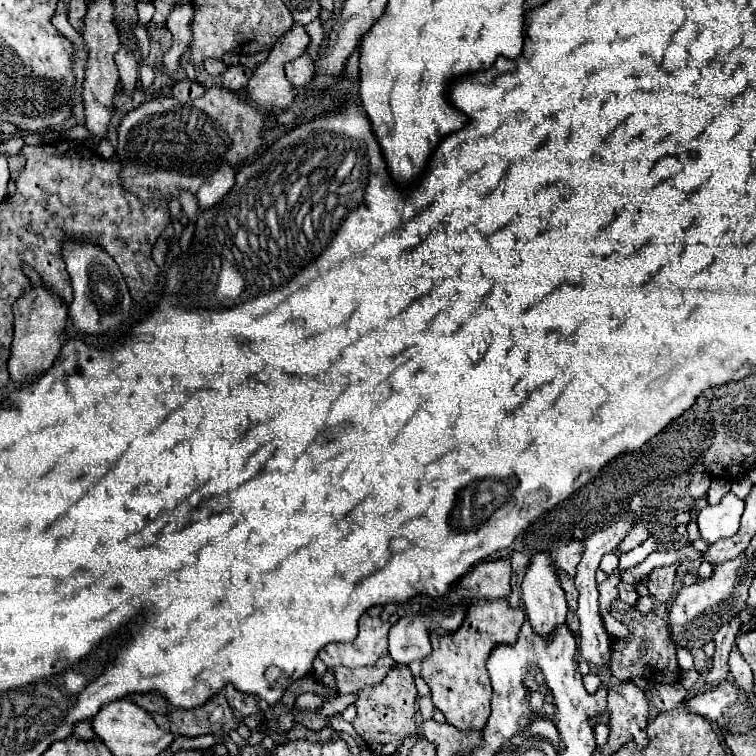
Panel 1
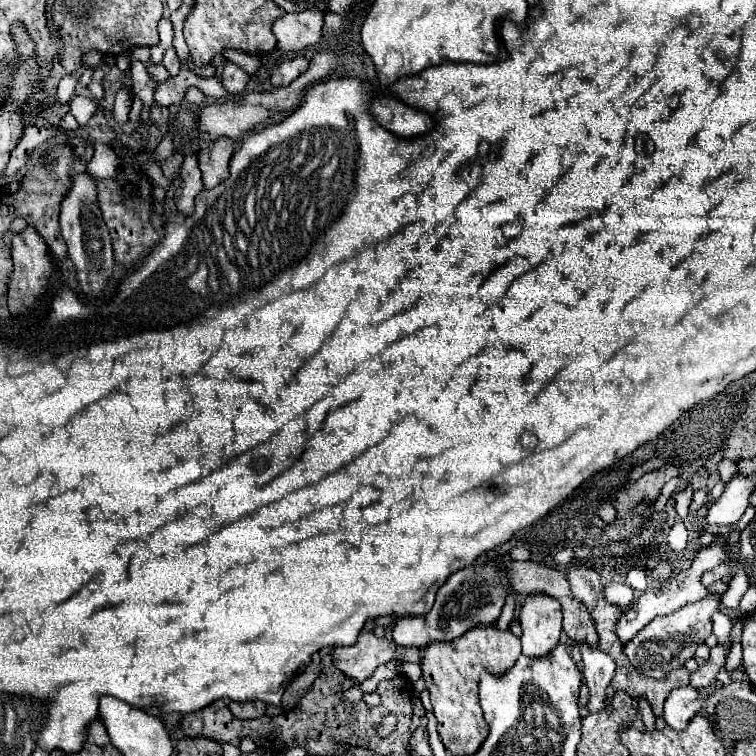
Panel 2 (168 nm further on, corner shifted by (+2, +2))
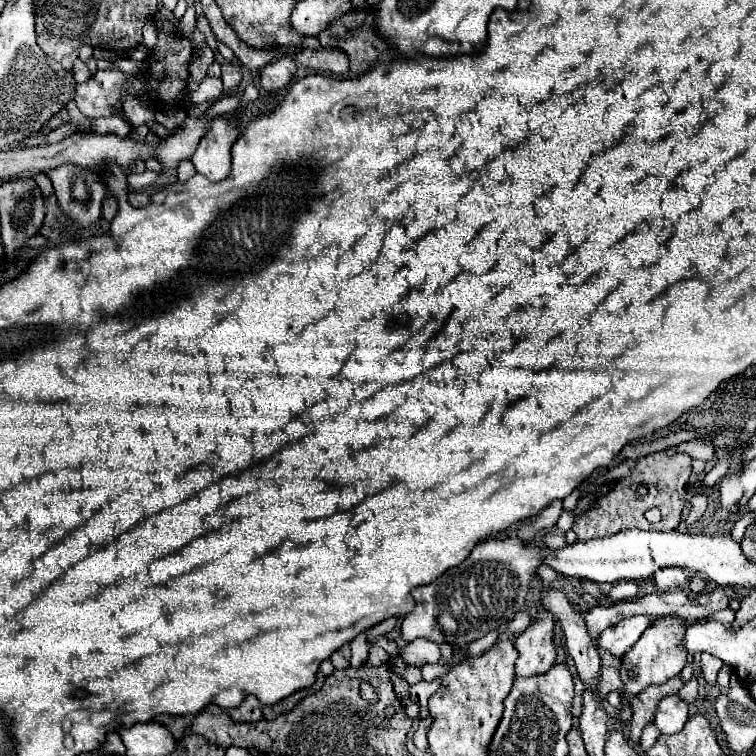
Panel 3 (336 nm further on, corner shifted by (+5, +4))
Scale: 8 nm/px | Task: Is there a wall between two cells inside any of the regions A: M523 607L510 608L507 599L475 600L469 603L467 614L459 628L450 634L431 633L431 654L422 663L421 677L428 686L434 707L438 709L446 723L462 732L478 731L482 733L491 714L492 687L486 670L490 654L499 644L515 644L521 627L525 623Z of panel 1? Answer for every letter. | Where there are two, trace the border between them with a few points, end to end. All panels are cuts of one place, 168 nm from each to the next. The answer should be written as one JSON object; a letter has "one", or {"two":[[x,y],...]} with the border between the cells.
{"A":"one"}

